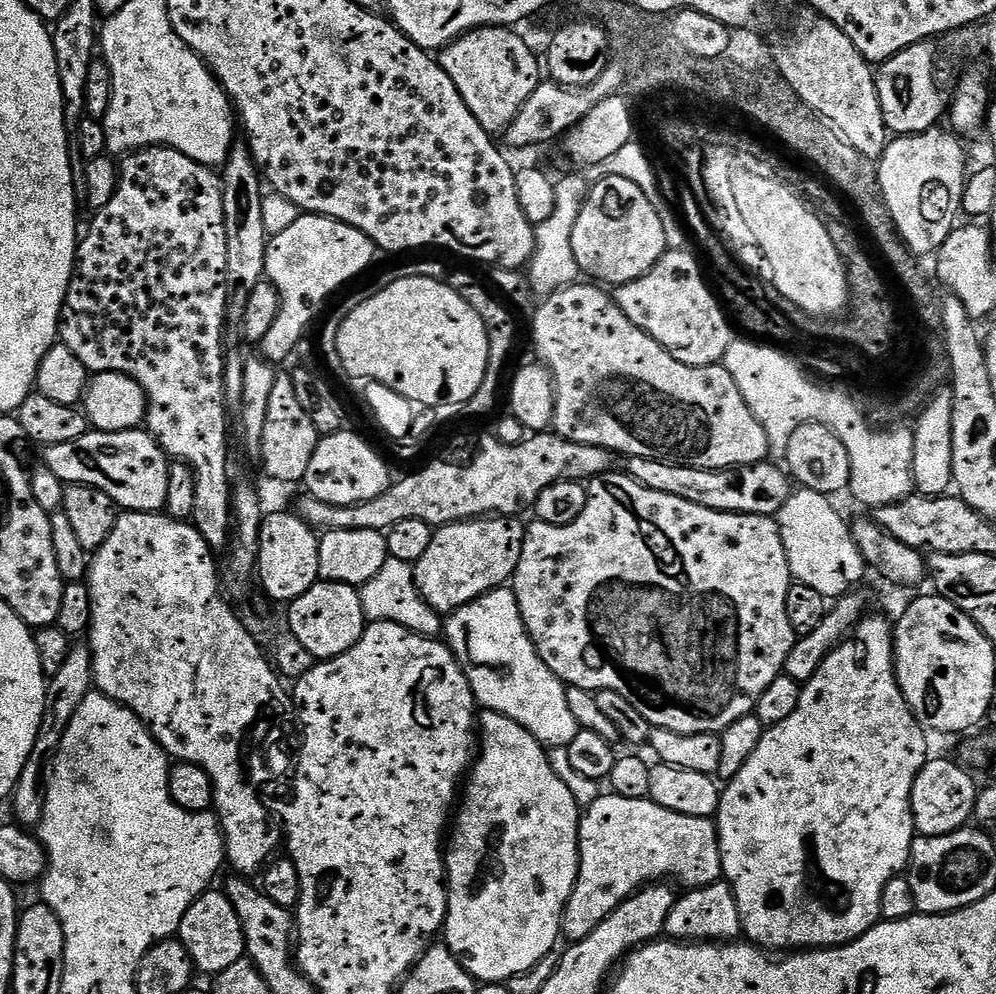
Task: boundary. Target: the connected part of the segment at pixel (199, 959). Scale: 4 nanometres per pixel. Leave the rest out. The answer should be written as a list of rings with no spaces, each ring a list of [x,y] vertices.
[[[222,890],[204,892],[186,910],[186,918],[182,918],[178,939],[186,946],[195,971],[209,972],[209,977],[216,977],[226,966],[245,959],[244,935],[242,922],[238,922],[238,910],[234,910],[234,902]]]

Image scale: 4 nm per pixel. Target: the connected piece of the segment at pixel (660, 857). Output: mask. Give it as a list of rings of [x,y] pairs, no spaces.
[[[601,794],[589,808],[583,809],[580,817],[580,869],[572,897],[564,907],[563,935],[569,936],[567,939],[572,942],[586,938],[586,934],[590,934],[602,918],[609,916],[619,904],[626,902],[628,896],[633,896],[646,884],[669,880],[677,885],[685,884],[683,887],[691,890],[721,883],[723,875],[715,819],[678,814],[649,799],[635,800],[615,794]]]

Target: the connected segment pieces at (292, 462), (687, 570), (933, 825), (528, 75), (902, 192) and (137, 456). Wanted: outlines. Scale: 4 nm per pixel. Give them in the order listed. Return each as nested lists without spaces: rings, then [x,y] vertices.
[[[277,375],[274,391],[270,394],[270,406],[266,410],[266,430],[262,430],[262,446],[258,457],[259,463],[264,463],[265,474],[280,484],[299,485],[321,439],[314,422],[310,422],[310,414],[302,410],[302,402],[298,402],[298,394],[294,394],[291,375]]]
[[[609,470],[602,473],[601,476],[593,476],[591,480],[587,481],[588,497],[586,498],[586,510],[582,510],[582,518],[570,522],[570,526],[550,526],[541,523],[535,525],[536,548],[524,547],[522,558],[518,558],[516,572],[510,581],[512,593],[518,598],[518,610],[522,614],[522,622],[526,626],[542,662],[546,662],[546,666],[550,666],[552,673],[559,680],[563,680],[568,688],[581,688],[593,694],[602,690],[614,690],[614,694],[622,694],[622,698],[626,698],[626,702],[630,702],[630,706],[634,706],[634,710],[638,710],[638,714],[642,714],[642,718],[646,718],[646,722],[650,722],[653,728],[670,730],[674,734],[702,734],[703,732],[719,734],[724,731],[726,726],[730,726],[730,722],[749,715],[755,709],[758,698],[762,698],[762,690],[766,690],[766,686],[770,686],[770,682],[774,682],[774,678],[782,675],[786,658],[798,639],[795,630],[790,626],[790,618],[786,618],[786,594],[794,581],[790,562],[786,558],[786,546],[782,546],[780,525],[771,516],[743,516],[737,512],[706,510],[706,506],[694,506],[694,502],[686,502],[686,498],[674,498],[674,494],[658,494],[658,490],[650,490],[639,484],[638,481],[631,480],[623,471],[616,471]]]
[[[929,759],[918,778],[914,778],[912,817],[921,836],[949,836],[952,832],[959,832],[973,819],[978,783],[964,764],[952,760]]]
[[[511,27],[475,28],[459,36],[439,53],[438,63],[443,72],[454,82],[462,102],[470,106],[470,114],[482,122],[493,134],[503,133],[514,122],[518,110],[542,83],[542,64],[536,61],[532,48]]]
[[[937,126],[913,136],[896,136],[878,162],[880,189],[888,213],[894,218],[896,229],[904,239],[906,247],[920,258],[928,255],[931,257],[939,252],[953,228],[957,227],[959,220],[956,219],[961,219],[962,216],[960,203],[964,193],[964,182],[970,172],[968,156],[964,153],[965,141],[955,131],[943,132],[942,129],[943,127]]]
[[[145,429],[122,432],[89,430],[82,434],[82,438],[74,438],[74,442],[47,445],[43,452],[43,467],[54,470],[65,486],[95,488],[108,495],[121,511],[160,512],[165,509],[170,460]]]

